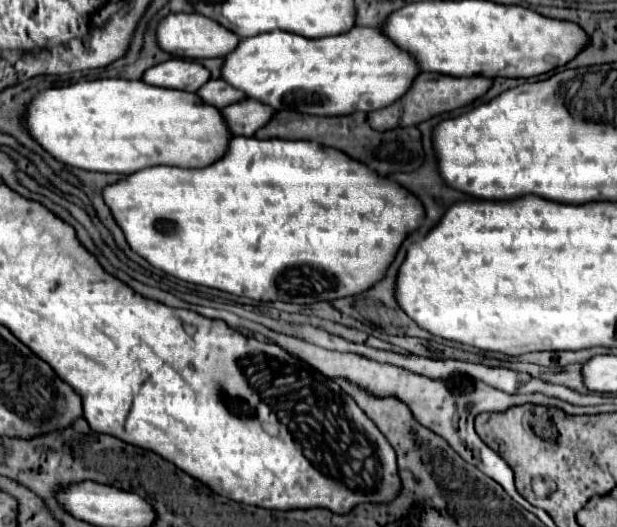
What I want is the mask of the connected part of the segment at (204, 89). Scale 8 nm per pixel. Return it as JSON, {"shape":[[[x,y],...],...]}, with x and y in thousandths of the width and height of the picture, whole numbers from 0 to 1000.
{"shape":[[[340,150],[337,157],[331,157],[331,161],[318,173],[318,180],[321,180],[331,195],[347,199],[350,207],[366,203],[366,199],[376,199],[376,195],[395,188],[395,176],[392,176],[392,173],[376,169],[370,157],[360,157],[357,150]]]}

